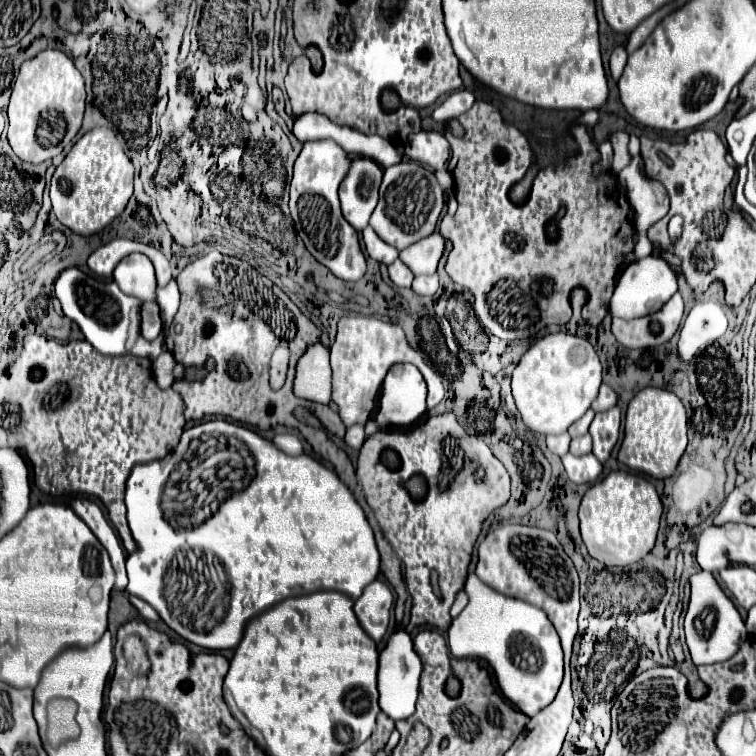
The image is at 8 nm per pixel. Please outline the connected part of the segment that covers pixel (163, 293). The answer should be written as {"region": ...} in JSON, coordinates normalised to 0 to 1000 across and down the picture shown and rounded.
{"region":[[[226,369],[218,380],[210,380],[208,385],[208,401],[213,406],[213,422],[216,422],[216,433],[224,433],[234,406],[237,406],[237,385],[234,385],[234,374],[231,369]]]}

